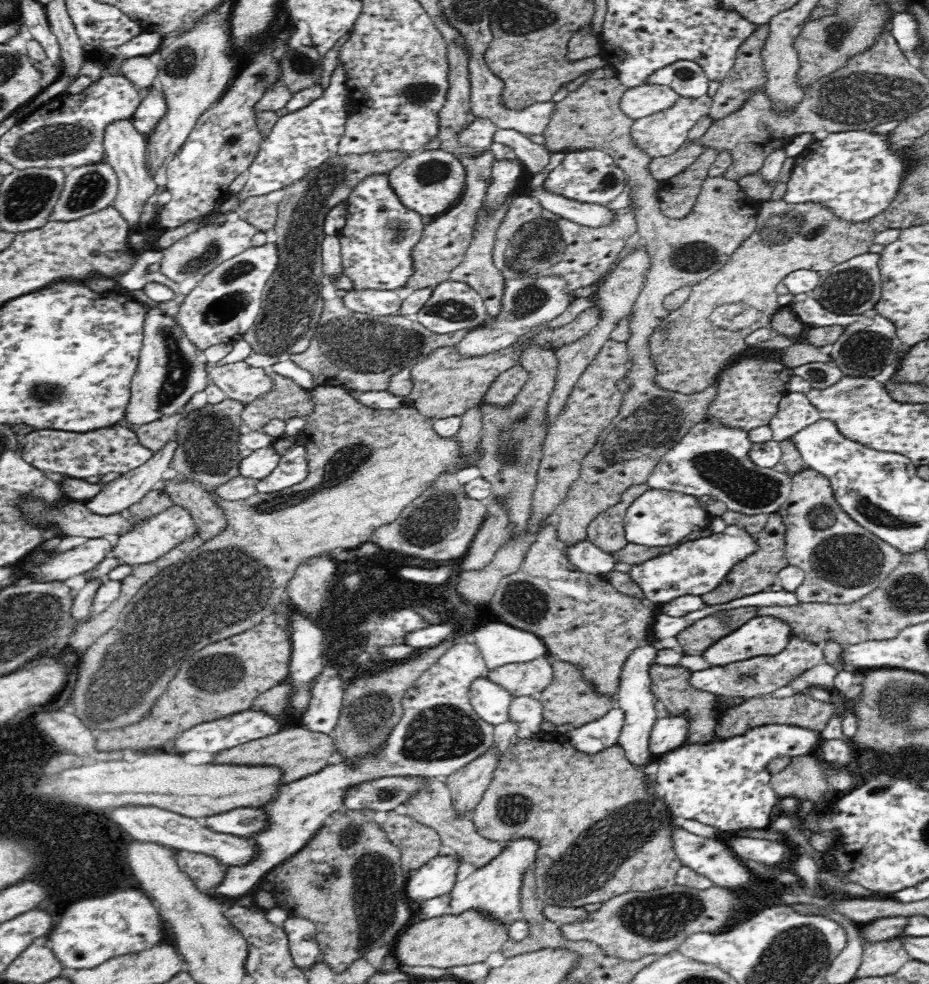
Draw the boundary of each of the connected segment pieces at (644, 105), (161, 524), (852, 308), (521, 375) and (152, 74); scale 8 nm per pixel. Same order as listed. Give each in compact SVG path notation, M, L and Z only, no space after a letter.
M642 84L632 88L626 87L618 106L628 118L637 120L674 106L678 96L675 90L662 84Z
M173 504L168 510L158 512L156 516L142 519L142 522L138 522L128 532L113 537L113 548L110 555L132 566L146 564L170 552L176 544L184 542L186 538L196 535L198 535L198 527L194 525L193 517L184 507Z
M880 253L861 254L842 262L829 271L819 273L819 285L809 295L826 310L838 315L864 315L874 313L876 302L882 296L882 277L878 267Z
M521 365L505 370L490 385L490 389L486 392L486 396L484 396L483 404L510 406L512 402L515 402L518 394L526 385L528 378L528 372Z
M158 53L129 58L119 66L119 74L123 74L142 96L152 86L152 82L157 82L158 58Z

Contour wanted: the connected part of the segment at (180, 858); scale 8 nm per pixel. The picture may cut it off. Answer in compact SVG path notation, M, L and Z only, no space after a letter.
M175 850L174 857L178 867L192 880L196 887L204 893L211 893L227 874L216 857L204 853L187 850Z

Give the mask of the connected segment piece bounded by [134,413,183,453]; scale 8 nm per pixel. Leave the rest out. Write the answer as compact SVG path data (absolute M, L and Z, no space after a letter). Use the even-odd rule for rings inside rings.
M180 413L172 416L163 416L145 425L134 428L140 444L150 451L157 453L163 446L176 435L176 426L183 416Z

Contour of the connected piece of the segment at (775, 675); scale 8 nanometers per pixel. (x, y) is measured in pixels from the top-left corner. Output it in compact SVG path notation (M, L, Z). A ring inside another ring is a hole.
M792 632L790 642L786 644L786 648L782 652L774 654L774 656L754 656L754 658L726 664L726 666L711 666L693 672L689 681L696 690L726 697L740 696L752 699L759 697L761 694L770 694L770 692L774 692L774 690L778 690L782 686L787 686L796 676L822 663L824 658L822 645L812 644Z

